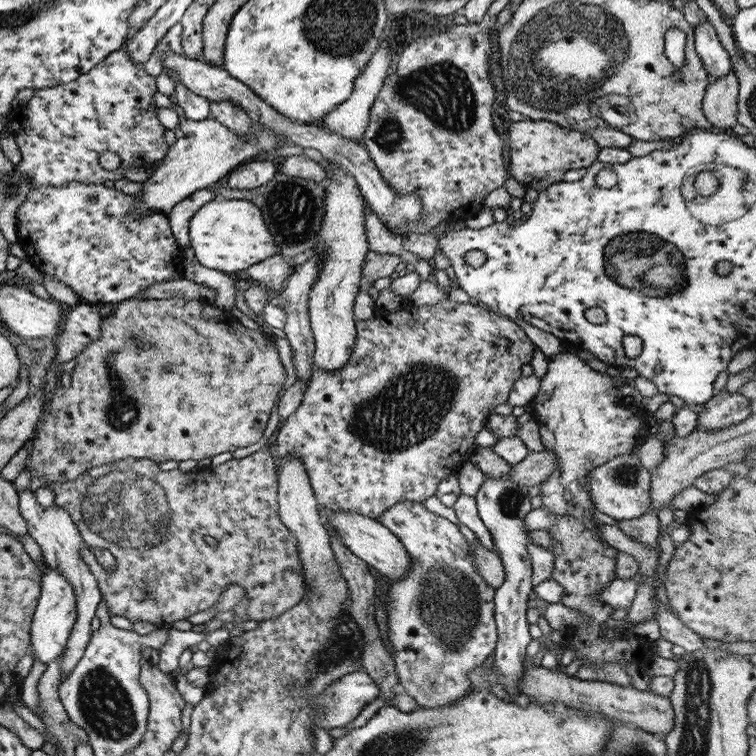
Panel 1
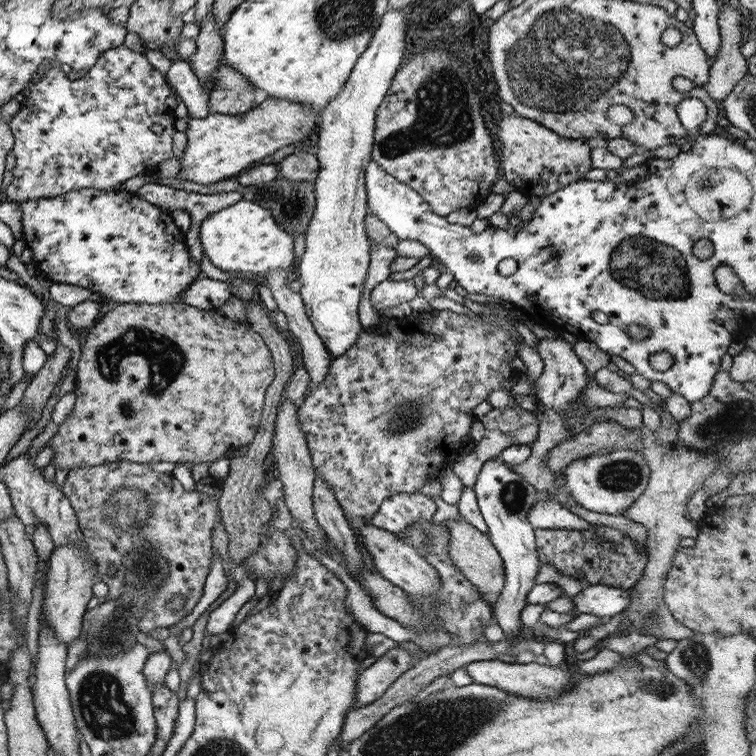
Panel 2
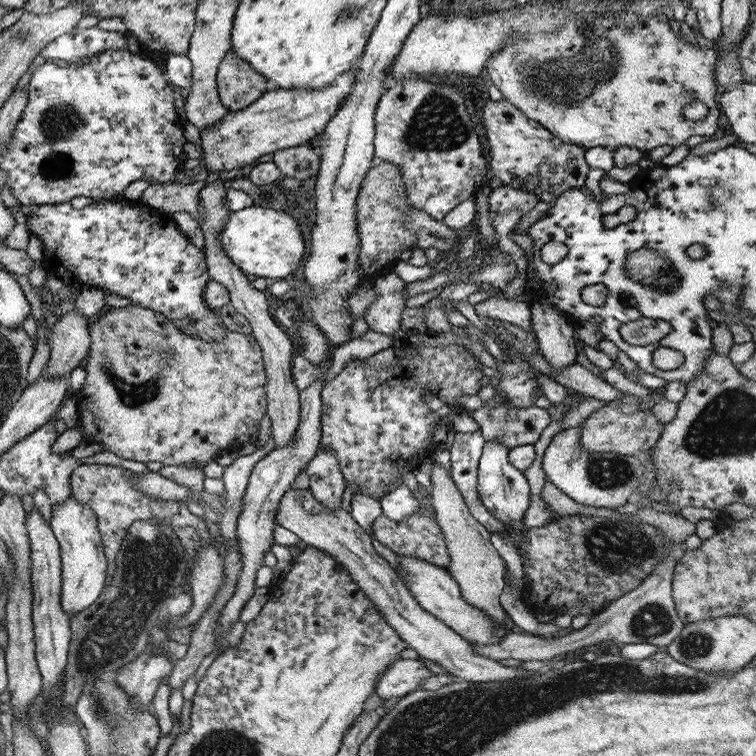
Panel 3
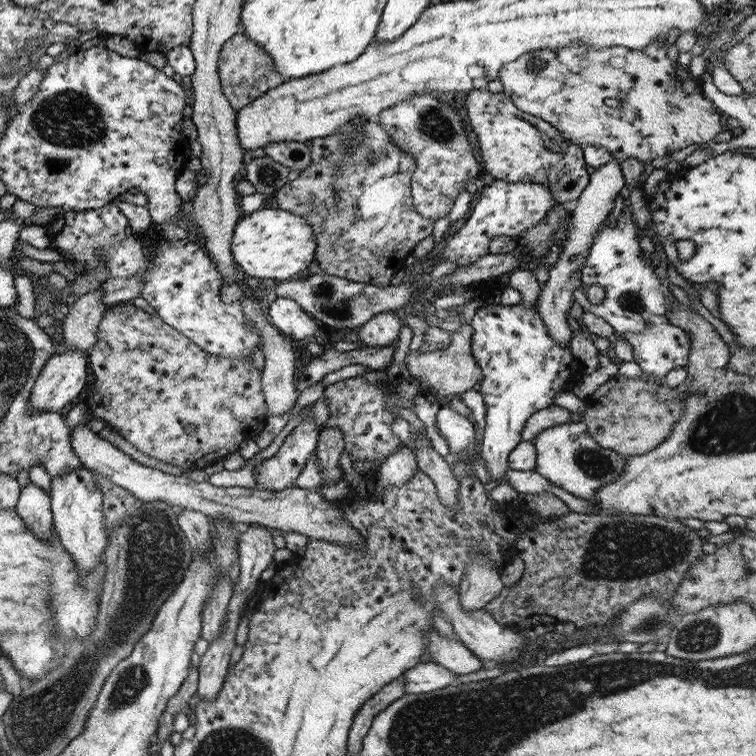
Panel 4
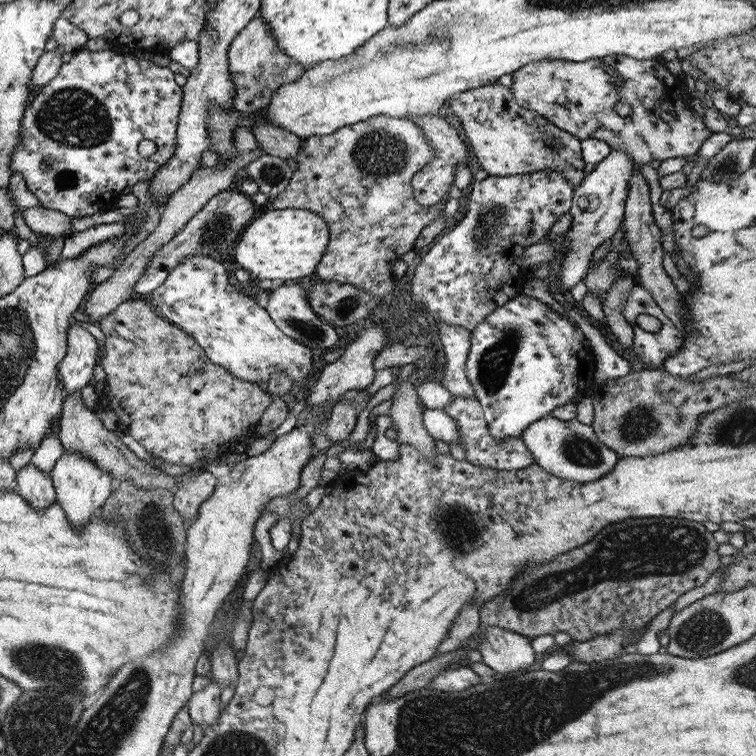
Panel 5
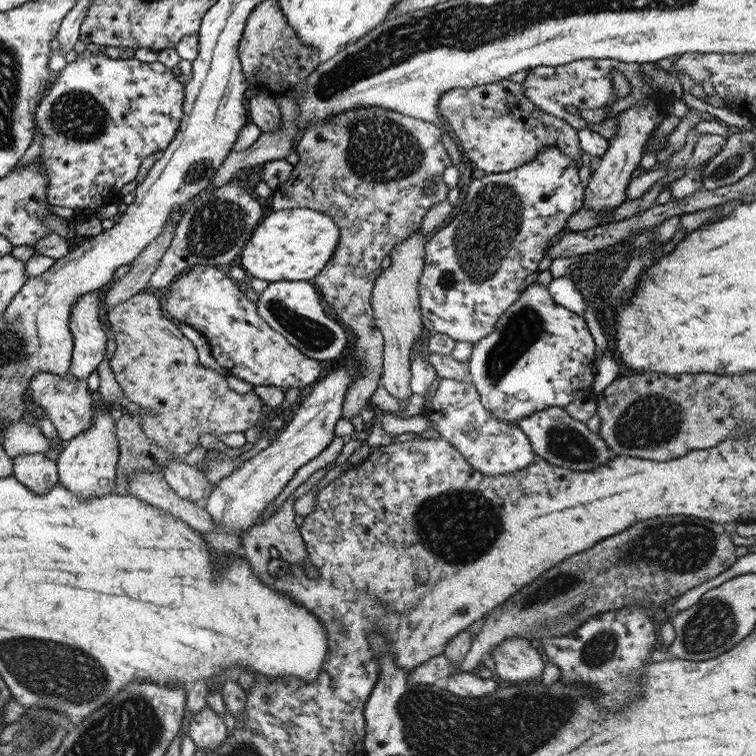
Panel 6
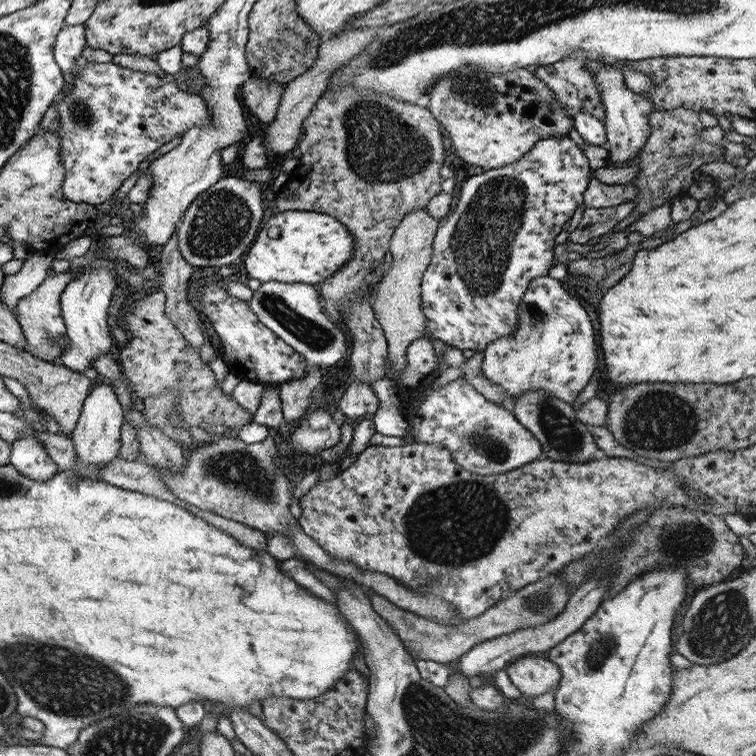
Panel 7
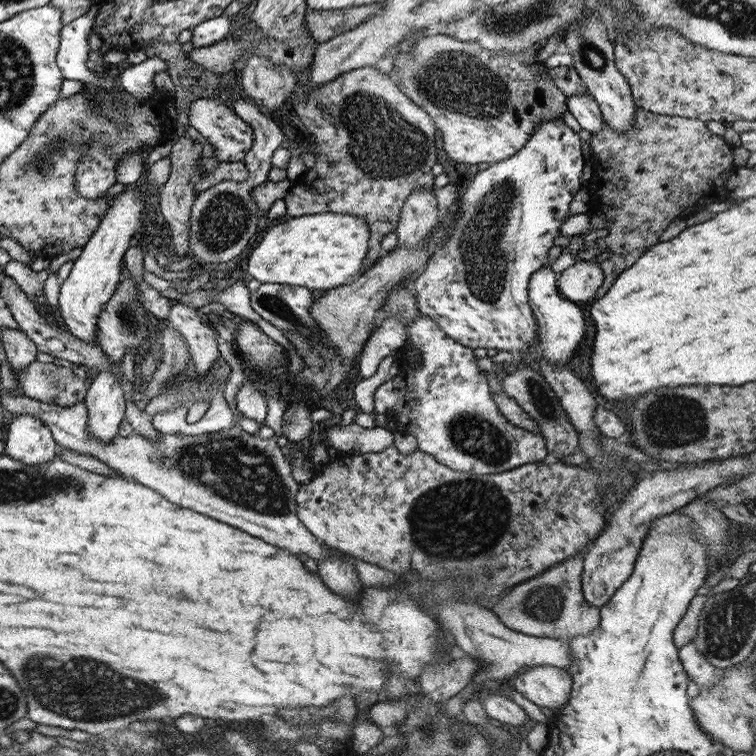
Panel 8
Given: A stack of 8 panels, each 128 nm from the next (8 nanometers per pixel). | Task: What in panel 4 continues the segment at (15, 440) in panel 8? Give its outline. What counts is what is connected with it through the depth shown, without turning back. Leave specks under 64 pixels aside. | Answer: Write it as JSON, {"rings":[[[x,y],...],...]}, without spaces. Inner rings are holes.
{"rings":[[[27,482],[17,498],[17,516],[23,520],[25,530],[31,530],[37,540],[51,538],[52,516],[50,496],[32,482]]]}

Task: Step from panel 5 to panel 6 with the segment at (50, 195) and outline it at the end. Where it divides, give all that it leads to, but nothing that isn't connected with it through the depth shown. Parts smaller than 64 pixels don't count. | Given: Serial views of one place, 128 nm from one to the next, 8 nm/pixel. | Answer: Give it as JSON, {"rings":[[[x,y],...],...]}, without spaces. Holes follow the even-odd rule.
{"rings":[[[84,49],[77,53],[75,60],[67,63],[55,76],[52,82],[46,88],[44,96],[36,105],[34,111],[34,127],[39,130],[39,156],[36,159],[43,170],[47,170],[47,191],[45,191],[45,200],[53,206],[62,206],[63,208],[89,210],[94,212],[103,206],[109,200],[115,198],[118,190],[128,182],[132,182],[139,170],[139,164],[144,158],[153,154],[153,152],[164,151],[172,142],[175,131],[179,127],[180,117],[182,116],[181,106],[183,105],[183,85],[176,80],[177,74],[174,70],[163,66],[159,61],[151,63],[140,62],[137,59],[113,59],[107,57],[104,53],[96,53]]]}

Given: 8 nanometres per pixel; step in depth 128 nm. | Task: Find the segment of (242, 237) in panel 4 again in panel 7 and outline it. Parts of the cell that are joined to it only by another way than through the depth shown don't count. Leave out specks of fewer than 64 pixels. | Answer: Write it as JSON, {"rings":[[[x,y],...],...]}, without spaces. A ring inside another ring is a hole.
{"rings":[[[310,211],[279,212],[262,224],[245,252],[243,264],[250,278],[260,283],[277,281],[313,285],[335,273],[349,257],[353,236],[331,216]]]}

